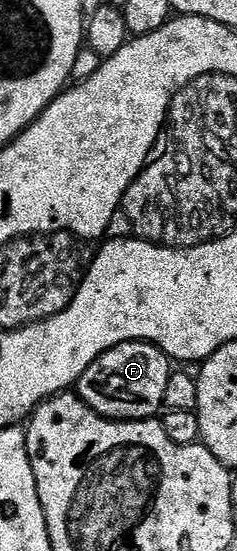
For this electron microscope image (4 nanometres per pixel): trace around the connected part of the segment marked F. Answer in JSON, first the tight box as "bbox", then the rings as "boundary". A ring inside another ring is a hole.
{"bbox":[77,342,172,422],"boundary":[[[122,342],[85,368],[77,383],[77,393],[102,418],[136,422],[142,418],[154,418],[164,409],[165,387],[172,372],[172,359],[152,342]]]}

